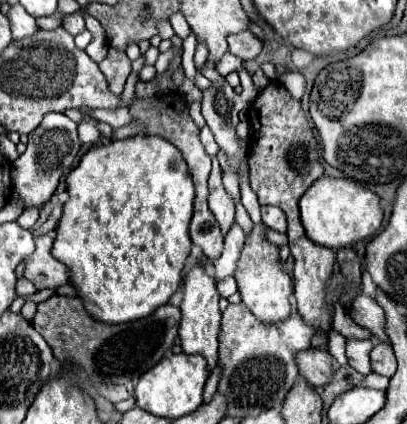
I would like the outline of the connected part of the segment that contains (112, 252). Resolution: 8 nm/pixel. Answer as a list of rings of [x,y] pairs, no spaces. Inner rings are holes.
[[[138,134],[112,140],[108,146],[90,148],[66,176],[66,184],[70,198],[56,228],[52,256],[70,270],[70,284],[82,298],[84,310],[104,324],[120,324],[144,318],[164,306],[182,282],[184,262],[192,246],[188,224],[194,188],[180,150],[160,136]]]

